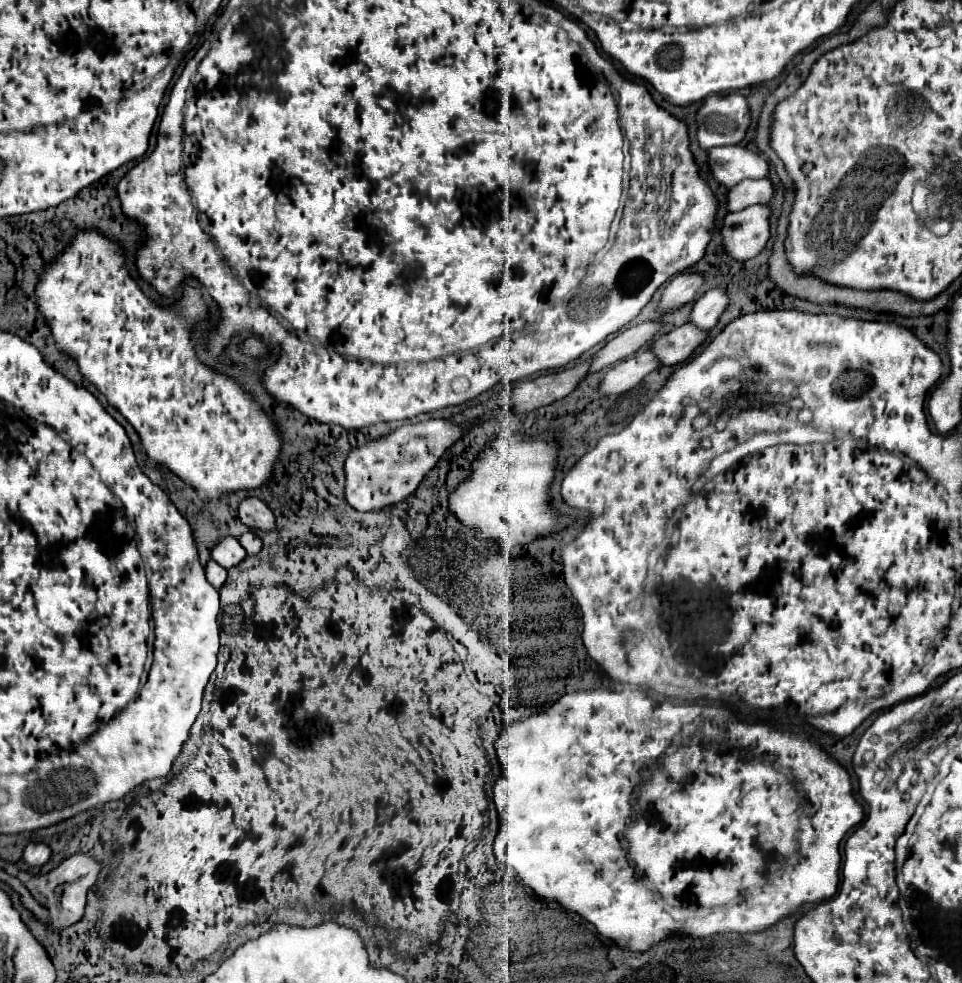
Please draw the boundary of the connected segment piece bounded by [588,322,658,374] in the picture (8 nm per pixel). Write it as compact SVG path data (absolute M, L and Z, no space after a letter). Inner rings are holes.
M644 322L644 324L638 324L638 326L630 326L630 328L622 330L620 334L616 334L612 340L608 340L592 356L588 374L600 372L600 370L616 364L618 360L632 356L636 350L642 348L642 344L646 344L646 340L650 340L654 336L656 328L658 328L656 322Z

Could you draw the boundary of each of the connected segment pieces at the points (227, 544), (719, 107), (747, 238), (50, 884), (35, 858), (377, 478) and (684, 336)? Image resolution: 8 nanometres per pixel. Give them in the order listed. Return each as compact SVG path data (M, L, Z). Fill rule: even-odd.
M226 536L222 538L214 548L212 548L212 558L222 566L222 568L232 568L238 562L242 562L242 558L246 556L246 550L242 548L242 544L238 542L238 538L234 536Z
M742 94L708 96L696 112L694 126L698 144L704 150L712 146L738 144L750 126L746 96Z
M760 204L726 214L718 228L724 252L732 260L748 260L760 254L770 238L768 216L770 208Z
M74 854L74 856L68 856L58 868L50 870L48 874L36 876L30 872L18 872L18 878L28 886L32 896L48 908L50 914L48 914L46 922L50 922L52 930L60 930L70 924L76 924L82 918L84 906L86 906L86 892L96 882L98 872L100 872L100 864L94 858L90 858L86 854Z
M30 842L24 848L24 862L28 866L42 866L46 864L50 858L50 846L42 844L42 842Z
M426 420L416 424L404 424L392 434L354 448L344 464L346 470L346 500L360 512L378 510L408 498L420 484L448 446L452 446L468 428L468 424L454 426L448 420Z
M684 324L668 334L658 336L650 350L656 356L656 360L660 360L660 366L674 366L684 362L706 338L706 334L708 332L694 328L692 324Z

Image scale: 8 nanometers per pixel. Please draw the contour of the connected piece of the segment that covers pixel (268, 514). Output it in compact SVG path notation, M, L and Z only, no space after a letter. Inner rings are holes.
M244 498L238 504L238 518L254 528L254 530L272 530L274 528L274 514L260 498Z

